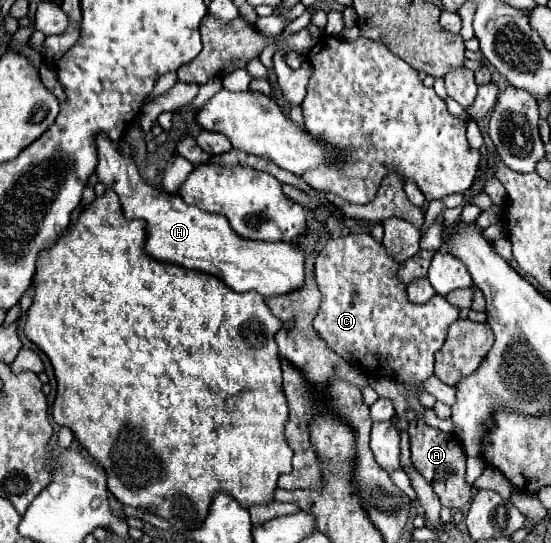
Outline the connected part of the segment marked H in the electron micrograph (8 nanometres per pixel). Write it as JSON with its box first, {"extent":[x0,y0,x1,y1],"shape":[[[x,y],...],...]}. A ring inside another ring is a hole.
{"extent":[97,133,305,297],"shape":[[[105,133],[97,135],[97,155],[99,155],[99,165],[97,165],[97,179],[99,183],[105,185],[105,189],[111,189],[119,195],[123,213],[127,219],[141,219],[145,223],[147,239],[145,239],[145,253],[153,257],[155,261],[165,261],[165,263],[175,263],[185,269],[197,269],[209,275],[215,275],[221,279],[225,285],[229,285],[233,291],[257,291],[263,297],[275,297],[275,295],[285,295],[301,287],[305,279],[305,265],[303,265],[303,251],[299,251],[291,243],[265,243],[265,241],[247,241],[247,239],[237,239],[233,231],[229,231],[229,221],[223,215],[209,215],[201,211],[199,207],[187,205],[177,193],[167,193],[163,189],[157,189],[149,183],[143,181],[139,175],[139,169],[135,167],[133,159],[123,155],[119,149],[119,143],[113,143]]]}

